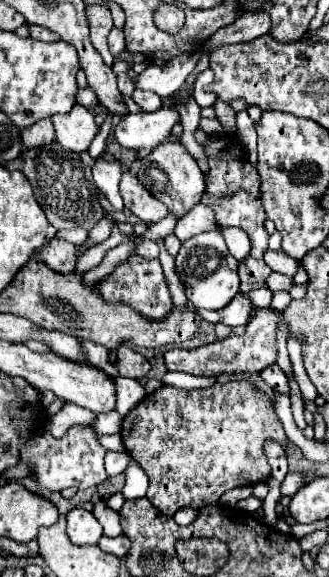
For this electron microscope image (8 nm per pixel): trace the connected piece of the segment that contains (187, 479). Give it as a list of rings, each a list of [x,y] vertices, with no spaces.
[[[231,382],[231,384],[215,384],[211,388],[205,388],[205,390],[181,390],[181,388],[175,388],[175,386],[163,386],[159,392],[155,394],[149,394],[143,398],[143,402],[133,408],[125,418],[123,418],[123,428],[121,428],[121,438],[123,438],[123,444],[125,444],[125,450],[129,452],[129,456],[133,456],[133,460],[145,470],[145,474],[149,476],[149,488],[147,488],[147,500],[157,506],[165,516],[173,516],[179,508],[185,508],[185,506],[197,506],[197,504],[217,504],[217,500],[231,488],[237,488],[237,486],[255,486],[259,482],[265,482],[269,478],[269,462],[263,454],[263,442],[265,440],[277,440],[279,444],[287,444],[287,436],[283,432],[283,426],[279,422],[279,418],[275,416],[273,408],[269,408],[269,400],[263,392],[259,392],[257,388],[253,388],[253,384],[249,382]]]

